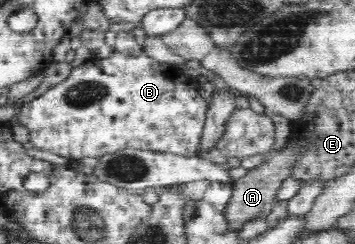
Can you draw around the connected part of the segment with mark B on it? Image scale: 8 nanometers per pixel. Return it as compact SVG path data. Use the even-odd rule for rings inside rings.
M114 51L107 58L92 57L73 68L65 80L23 104L18 121L19 125L29 129L28 143L31 147L56 153L71 161L84 157L100 158L125 149L191 157L197 154L209 107L207 101L198 94L201 82L202 79L189 78L178 66L160 63L144 51L137 56L126 56Z

